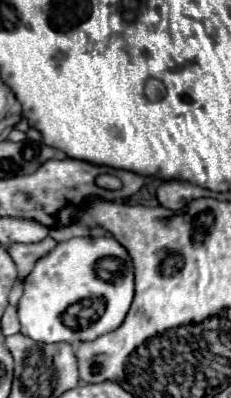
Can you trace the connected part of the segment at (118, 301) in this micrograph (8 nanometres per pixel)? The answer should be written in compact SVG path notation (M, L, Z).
M75 237L75 239L69 239L69 241L61 241L61 243L57 243L57 247L51 253L47 253L45 257L41 257L37 261L35 269L25 279L23 297L19 299L21 333L27 335L27 337L31 337L37 343L59 343L59 341L67 341L71 345L77 345L77 341L93 341L93 339L97 339L97 337L101 337L105 333L115 331L123 323L123 319L125 319L125 315L127 315L127 311L131 307L131 301L133 301L133 265L131 265L129 253L125 251L125 247L121 243L117 243L113 237Z

